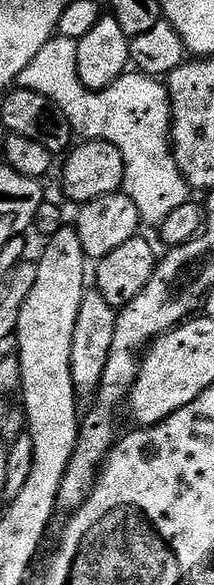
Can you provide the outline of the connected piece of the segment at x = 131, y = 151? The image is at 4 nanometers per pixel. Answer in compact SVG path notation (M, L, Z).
M54 36L33 55L33 63L21 71L17 82L18 88L28 89L49 99L64 113L80 138L89 141L104 141L117 151L121 151L121 159L125 163L122 192L133 199L133 207L137 207L139 220L144 226L159 227L178 208L189 201L187 178L177 167L175 153L171 149L171 94L167 86L158 77L146 77L138 71L128 71L109 87L104 89L86 89L77 75L77 41L73 37Z

